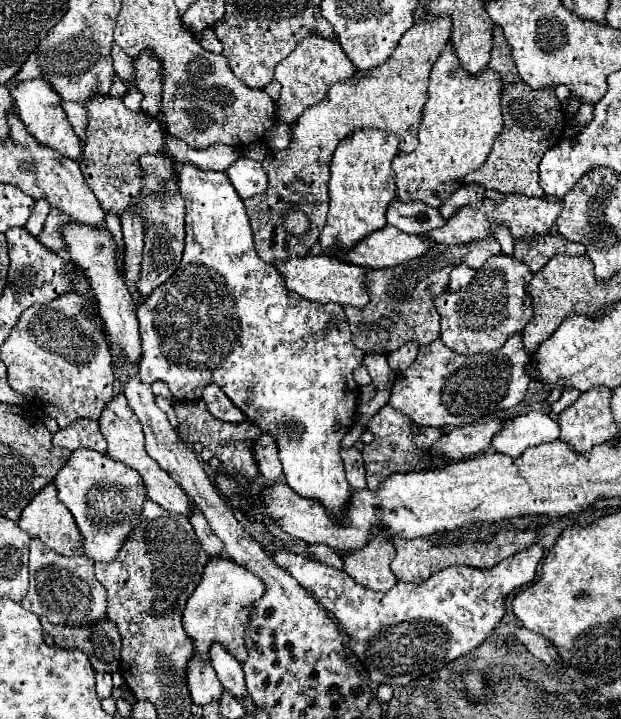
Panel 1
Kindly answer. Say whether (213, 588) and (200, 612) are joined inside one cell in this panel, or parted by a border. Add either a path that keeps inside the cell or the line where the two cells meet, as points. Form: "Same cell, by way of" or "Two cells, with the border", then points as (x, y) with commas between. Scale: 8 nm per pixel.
Same cell, by way of (203, 600)

